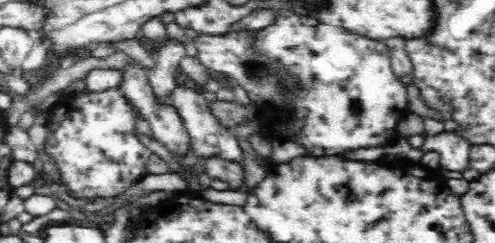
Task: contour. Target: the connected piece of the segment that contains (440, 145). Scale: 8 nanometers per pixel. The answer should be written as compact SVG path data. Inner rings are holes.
M442 131L435 136L428 136L421 146L424 153L434 151L440 155L439 170L460 173L471 168L471 148L468 140L463 139L457 133L446 131Z

